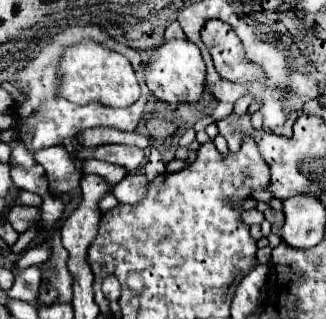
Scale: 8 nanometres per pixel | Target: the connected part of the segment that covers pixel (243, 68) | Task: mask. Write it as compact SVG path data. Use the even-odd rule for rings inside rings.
M217 19L209 21L203 27L201 37L223 79L235 83L263 81L263 71L243 59L243 45L227 23Z

